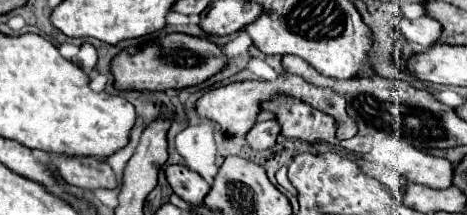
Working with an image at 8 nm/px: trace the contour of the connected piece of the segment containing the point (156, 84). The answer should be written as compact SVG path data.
M170 33L166 37L144 43L136 49L136 53L128 53L126 49L120 51L110 63L110 73L118 91L166 91L198 85L218 73L224 65L226 57L212 41L184 33Z

